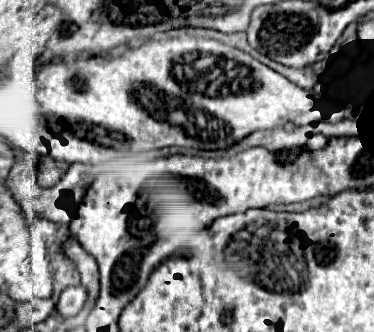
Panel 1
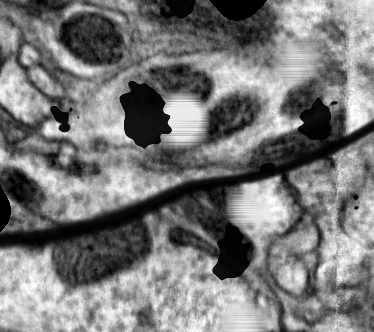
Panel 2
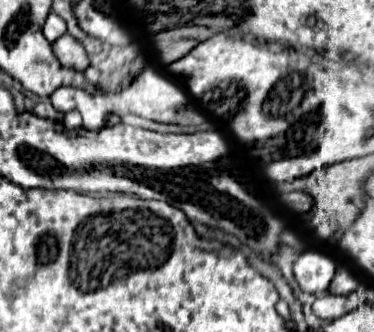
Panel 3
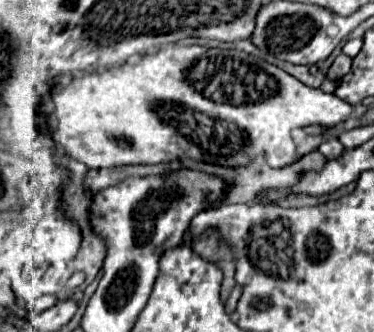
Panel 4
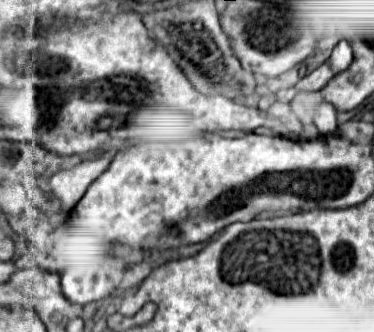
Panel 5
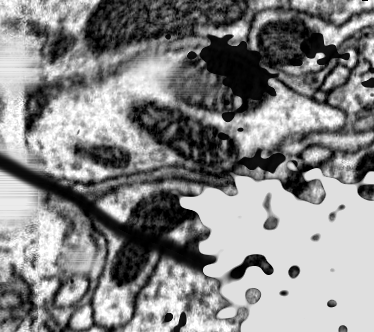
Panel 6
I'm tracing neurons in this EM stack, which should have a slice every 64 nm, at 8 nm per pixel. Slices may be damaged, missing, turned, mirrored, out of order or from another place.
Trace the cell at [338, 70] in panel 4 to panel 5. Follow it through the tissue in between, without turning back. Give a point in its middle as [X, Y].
[319, 80]

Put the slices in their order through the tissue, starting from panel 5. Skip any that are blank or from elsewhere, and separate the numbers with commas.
5, 3, 2, 1, 6, 4

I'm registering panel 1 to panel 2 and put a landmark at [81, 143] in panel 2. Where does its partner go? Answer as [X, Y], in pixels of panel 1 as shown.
[298, 124]

